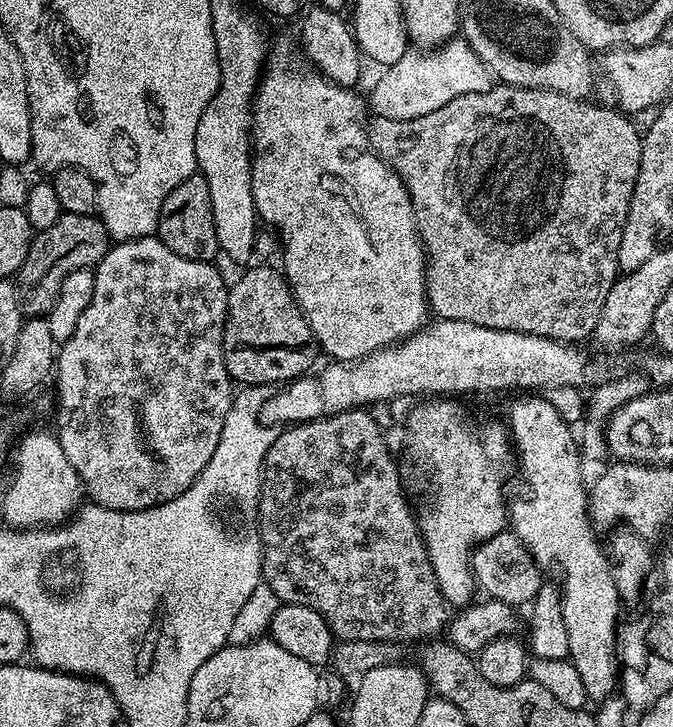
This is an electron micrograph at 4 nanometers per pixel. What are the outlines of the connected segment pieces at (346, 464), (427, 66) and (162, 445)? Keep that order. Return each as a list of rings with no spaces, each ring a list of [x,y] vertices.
[[[351,408],[345,412],[335,412],[332,416],[321,416],[319,420],[309,420],[307,424],[293,424],[285,427],[277,435],[276,441],[264,459],[264,475],[260,482],[260,533],[258,539],[262,545],[262,580],[277,596],[277,601],[286,604],[310,606],[328,624],[337,641],[361,640],[375,644],[395,645],[396,640],[424,640],[436,631],[443,629],[450,620],[450,608],[440,593],[434,570],[430,566],[424,537],[420,534],[417,517],[408,509],[408,500],[400,493],[400,472],[392,461],[392,452],[384,441],[385,429],[374,422],[371,411],[364,408]]]
[[[453,38],[435,50],[408,50],[400,61],[380,73],[372,88],[370,108],[376,116],[395,120],[422,118],[462,94],[489,92],[494,86],[492,73],[462,38]]]
[[[155,235],[144,236],[140,240],[121,240],[113,243],[99,264],[95,265],[94,298],[90,298],[90,306],[86,306],[86,310],[78,318],[74,334],[59,345],[54,365],[54,396],[58,401],[54,408],[54,435],[59,440],[70,466],[74,466],[91,503],[123,512],[146,510],[165,504],[185,492],[202,474],[206,462],[214,458],[214,449],[222,438],[222,422],[226,422],[226,414],[232,408],[234,395],[234,381],[229,376],[224,361],[224,323],[228,317],[229,285],[226,280],[224,284],[224,276],[216,266],[206,260],[191,260],[182,258],[182,254],[174,254],[174,250],[170,250],[170,246],[166,246]]]

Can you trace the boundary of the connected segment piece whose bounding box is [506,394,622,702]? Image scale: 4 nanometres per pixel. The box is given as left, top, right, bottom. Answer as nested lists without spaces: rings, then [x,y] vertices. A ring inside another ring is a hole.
[[[524,394],[521,395],[524,396],[521,398],[521,400],[516,400],[513,402],[512,405],[508,408],[508,420],[506,419],[506,427],[510,433],[510,439],[514,445],[514,452],[515,455],[518,457],[518,476],[520,472],[520,476],[522,479],[524,479],[524,497],[521,498],[521,500],[512,500],[510,504],[510,528],[511,531],[516,533],[516,537],[521,540],[521,542],[524,543],[526,546],[526,550],[536,559],[536,563],[540,565],[541,569],[548,570],[548,567],[551,566],[551,564],[560,564],[560,580],[558,579],[558,587],[560,589],[560,605],[562,606],[562,618],[566,622],[566,638],[570,638],[570,650],[568,651],[568,660],[572,665],[574,666],[574,670],[578,670],[578,674],[582,678],[582,686],[586,686],[586,694],[588,695],[589,701],[592,702],[603,702],[608,699],[609,696],[613,695],[617,691],[618,688],[618,621],[621,619],[620,616],[620,607],[622,607],[622,601],[620,598],[620,595],[618,594],[618,586],[614,586],[614,574],[612,573],[612,565],[608,563],[608,554],[605,550],[605,547],[602,545],[602,540],[599,540],[596,535],[598,535],[597,529],[594,527],[591,520],[588,519],[588,494],[589,489],[586,487],[586,480],[584,484],[584,469],[585,465],[582,463],[581,459],[581,445],[578,443],[577,437],[574,435],[572,437],[572,428],[570,425],[567,424],[566,421],[564,421],[564,416],[562,413],[559,412],[558,409],[555,408],[554,405],[551,404],[548,400],[543,400],[543,395],[540,394]]]

